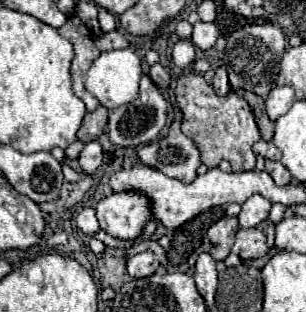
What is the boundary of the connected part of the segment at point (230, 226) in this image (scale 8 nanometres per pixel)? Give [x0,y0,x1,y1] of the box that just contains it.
[208,217,238,261]

